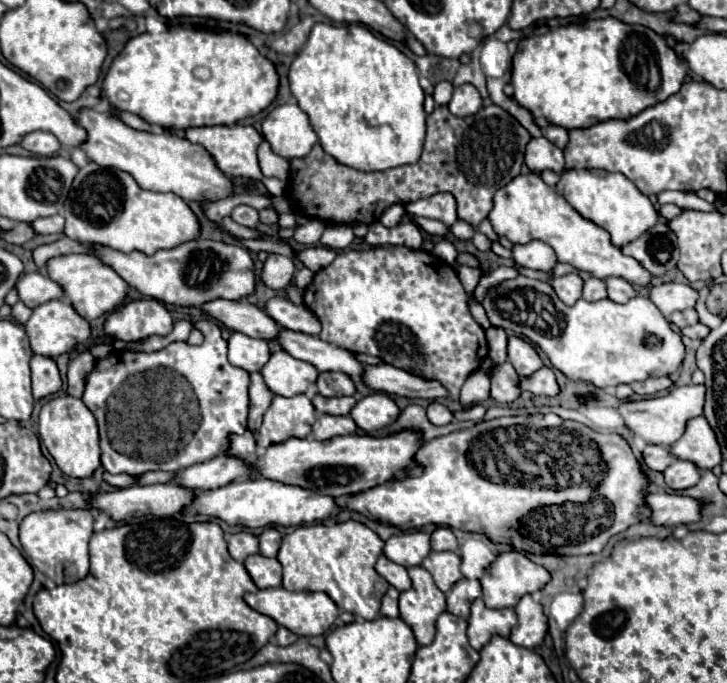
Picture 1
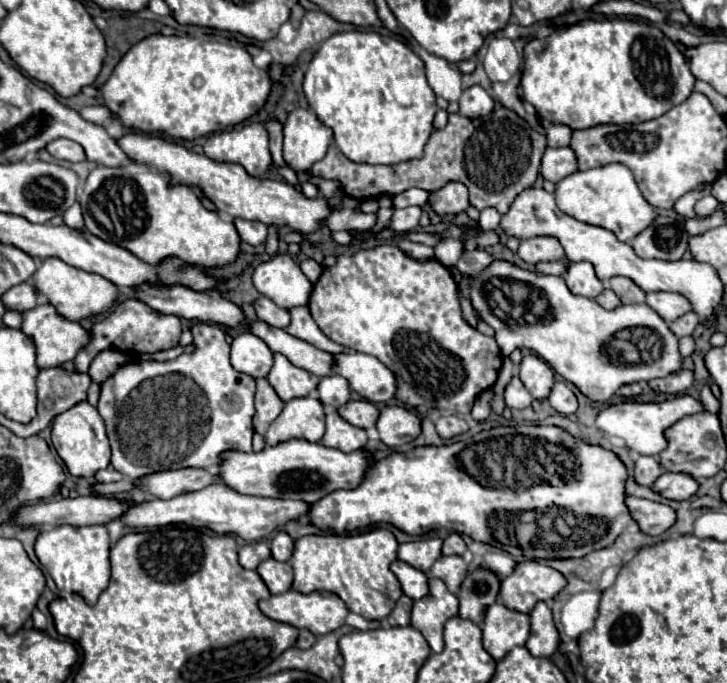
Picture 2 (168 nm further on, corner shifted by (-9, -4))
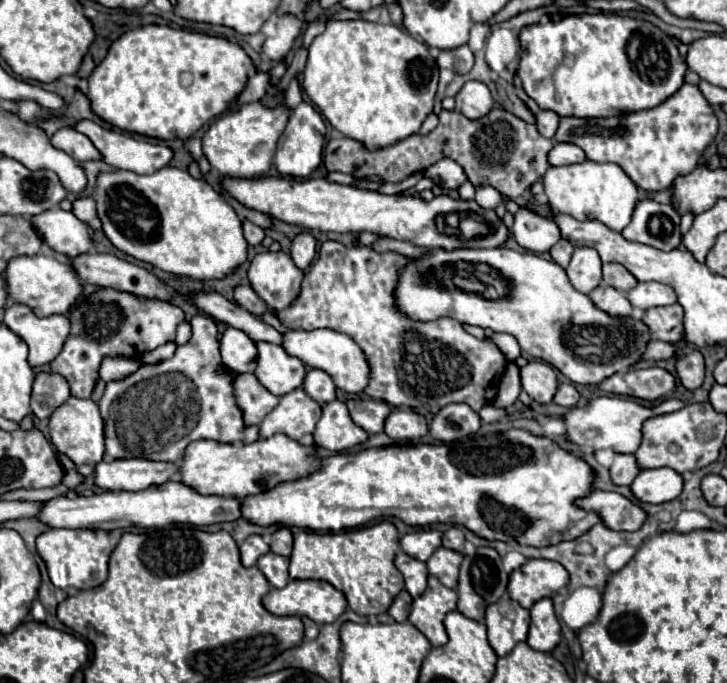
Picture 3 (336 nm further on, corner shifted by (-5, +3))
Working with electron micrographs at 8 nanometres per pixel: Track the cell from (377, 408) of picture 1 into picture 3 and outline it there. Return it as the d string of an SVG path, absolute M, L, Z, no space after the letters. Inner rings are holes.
M393 408L385 418L385 430L393 440L417 440L427 434L427 422L421 414L405 408Z

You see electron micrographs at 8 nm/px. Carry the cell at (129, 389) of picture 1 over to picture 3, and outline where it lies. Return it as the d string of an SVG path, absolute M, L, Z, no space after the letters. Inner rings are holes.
M193 316L191 338L187 344L177 346L173 358L157 364L141 364L133 374L107 382L105 394L99 400L99 410L105 422L105 452L111 458L147 458L147 460L169 460L179 462L185 448L197 440L217 442L243 442L243 410L235 400L233 382L237 372L225 370L219 352L219 332L211 316Z

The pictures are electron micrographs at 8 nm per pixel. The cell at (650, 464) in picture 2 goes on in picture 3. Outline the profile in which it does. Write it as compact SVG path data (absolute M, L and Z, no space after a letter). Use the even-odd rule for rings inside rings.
M617 454L615 462L611 464L611 480L619 486L629 486L639 472L641 468L633 454Z

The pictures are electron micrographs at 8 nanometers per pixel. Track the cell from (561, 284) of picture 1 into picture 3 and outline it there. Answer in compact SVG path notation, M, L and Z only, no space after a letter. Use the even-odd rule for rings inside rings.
M575 248L565 272L579 292L589 294L601 282L601 258L593 248Z

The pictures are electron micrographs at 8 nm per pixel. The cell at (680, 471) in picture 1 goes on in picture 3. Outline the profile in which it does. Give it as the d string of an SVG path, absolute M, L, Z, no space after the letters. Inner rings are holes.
M655 468L655 470L641 470L639 476L631 484L633 494L639 502L661 504L677 498L683 490L683 478L669 468Z

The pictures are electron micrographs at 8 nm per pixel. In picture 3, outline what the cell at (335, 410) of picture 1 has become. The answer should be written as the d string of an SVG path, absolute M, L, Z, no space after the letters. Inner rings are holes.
M351 398L347 400L351 420L361 426L367 434L377 434L383 430L383 422L391 410L389 404L373 398Z

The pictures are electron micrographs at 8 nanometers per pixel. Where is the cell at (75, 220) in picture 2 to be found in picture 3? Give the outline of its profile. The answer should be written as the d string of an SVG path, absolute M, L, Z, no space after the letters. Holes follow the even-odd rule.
M77 196L73 200L73 210L71 210L81 222L89 224L91 228L101 228L101 222L95 212L95 200L91 196Z

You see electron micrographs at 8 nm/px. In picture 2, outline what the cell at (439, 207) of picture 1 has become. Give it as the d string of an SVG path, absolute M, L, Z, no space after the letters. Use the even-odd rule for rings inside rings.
M449 181L449 185L443 185L441 189L429 195L429 203L439 215L441 213L457 215L469 207L469 193L463 183Z

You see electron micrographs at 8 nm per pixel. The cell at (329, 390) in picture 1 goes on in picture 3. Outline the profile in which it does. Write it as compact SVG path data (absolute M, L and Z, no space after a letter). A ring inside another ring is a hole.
M309 370L303 382L305 392L317 400L317 402L333 402L335 400L335 384L333 378L329 378L329 374L325 374L323 370Z

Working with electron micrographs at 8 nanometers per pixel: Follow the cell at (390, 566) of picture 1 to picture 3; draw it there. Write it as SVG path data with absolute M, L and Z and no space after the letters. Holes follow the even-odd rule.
M399 550L395 556L395 566L399 568L399 572L405 578L405 590L413 598L419 598L427 588L427 566L425 566L425 562L415 560L415 558L407 556L403 550Z

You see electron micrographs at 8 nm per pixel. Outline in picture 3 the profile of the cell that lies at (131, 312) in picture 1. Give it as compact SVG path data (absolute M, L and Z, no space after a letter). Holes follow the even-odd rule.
M101 288L79 304L71 320L71 334L61 350L61 354L51 362L51 372L57 372L69 380L71 394L77 398L89 398L99 378L97 370L101 358L121 356L121 358L139 358L143 352L153 350L169 340L175 340L175 328L183 322L183 312L175 304L159 300L141 300L133 294Z

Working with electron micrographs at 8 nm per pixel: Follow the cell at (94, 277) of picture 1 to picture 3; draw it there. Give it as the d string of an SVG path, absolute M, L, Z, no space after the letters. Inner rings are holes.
M45 254L13 258L13 262L9 262L5 270L5 282L7 282L9 296L15 302L31 306L37 316L67 314L67 310L83 292L83 286L73 266L69 262L61 262L57 256L45 256Z

